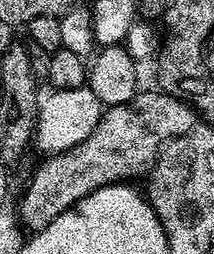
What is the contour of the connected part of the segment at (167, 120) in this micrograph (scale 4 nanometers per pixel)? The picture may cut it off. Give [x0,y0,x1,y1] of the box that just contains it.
[17,89,197,233]

